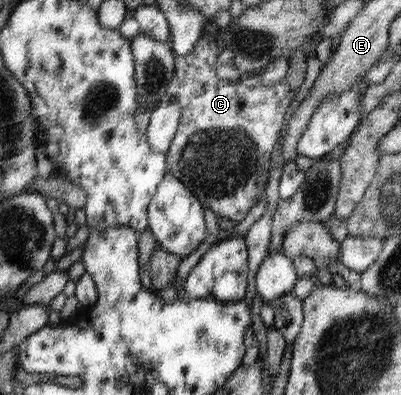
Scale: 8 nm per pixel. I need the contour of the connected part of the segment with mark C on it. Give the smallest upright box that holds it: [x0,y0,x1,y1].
[166,36,297,222]

